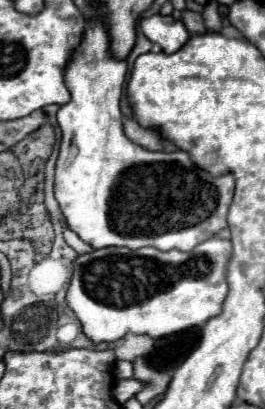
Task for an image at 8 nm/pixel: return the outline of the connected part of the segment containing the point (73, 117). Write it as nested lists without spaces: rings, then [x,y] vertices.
[[[94,20],[86,26],[86,38],[80,42],[80,46],[76,48],[76,52],[72,54],[68,68],[66,68],[66,86],[72,94],[72,100],[64,106],[60,106],[58,110],[58,126],[62,130],[62,142],[60,142],[60,152],[58,152],[58,162],[56,162],[56,180],[54,180],[54,190],[56,190],[56,200],[60,204],[60,210],[68,222],[68,226],[92,248],[106,248],[106,246],[126,246],[126,248],[142,248],[142,246],[152,246],[158,250],[192,250],[194,246],[198,246],[200,242],[212,238],[218,230],[226,228],[226,212],[228,206],[232,202],[232,194],[234,194],[234,178],[230,174],[224,176],[210,176],[208,172],[200,170],[186,152],[176,150],[176,152],[150,152],[144,150],[142,146],[134,146],[132,140],[128,140],[128,136],[124,134],[122,128],[122,112],[120,112],[120,96],[122,96],[122,86],[126,80],[126,72],[128,72],[128,64],[124,60],[116,60],[110,56],[108,50],[108,34],[106,28],[100,20]]]

